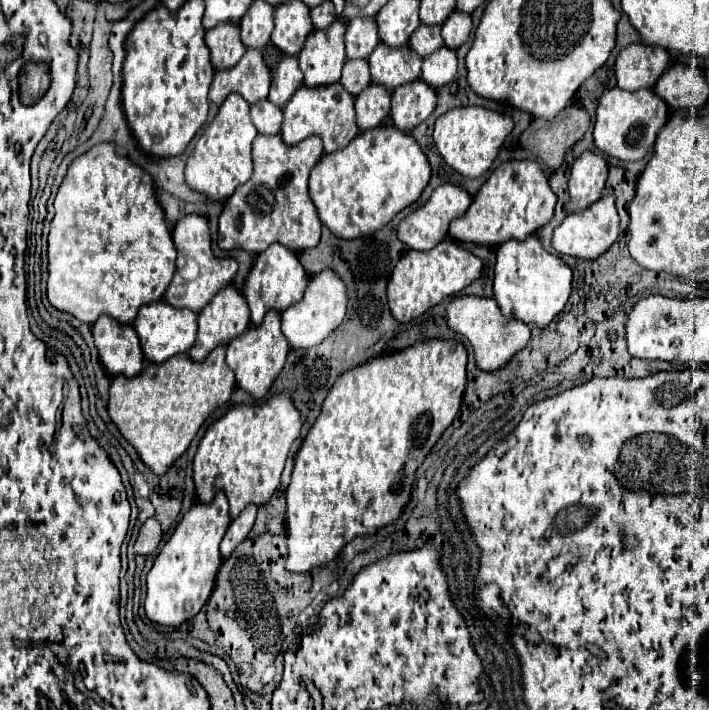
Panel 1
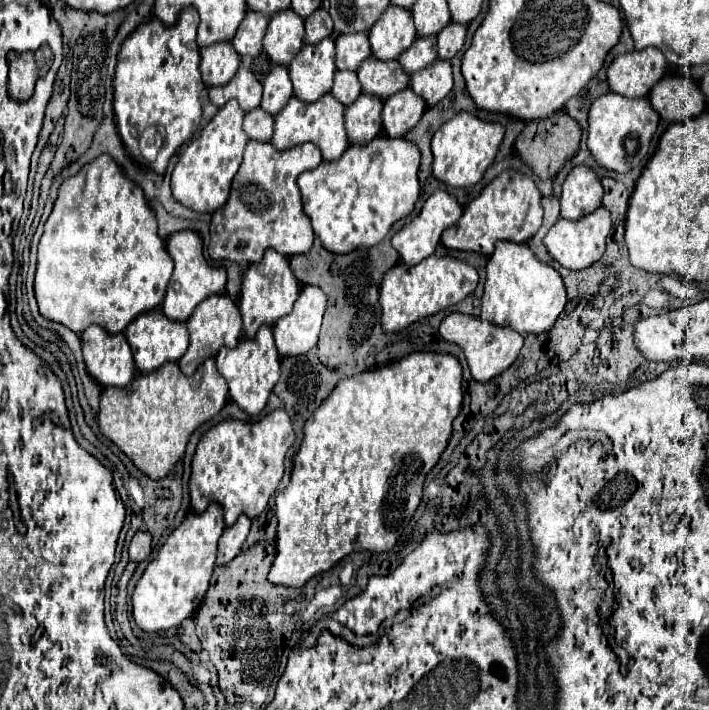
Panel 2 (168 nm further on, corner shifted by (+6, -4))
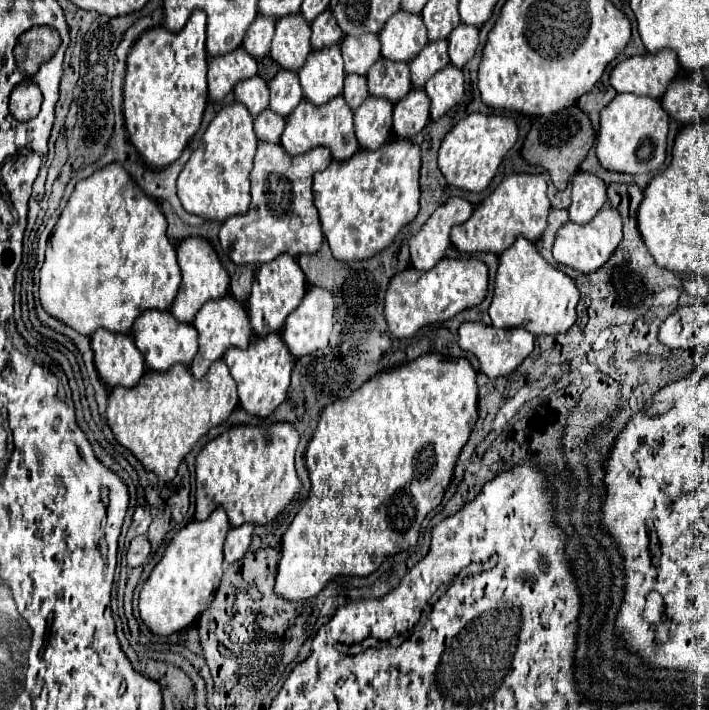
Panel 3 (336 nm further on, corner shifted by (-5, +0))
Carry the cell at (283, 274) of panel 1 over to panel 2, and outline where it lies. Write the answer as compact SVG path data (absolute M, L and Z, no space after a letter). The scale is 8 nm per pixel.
M268 249L264 253L264 259L260 263L252 263L242 279L240 313L242 313L246 337L252 339L252 335L256 335L258 327L262 327L264 323L274 325L282 315L288 315L292 311L294 301L298 299L298 293L300 293L300 283L290 269L288 257L280 255L278 251Z

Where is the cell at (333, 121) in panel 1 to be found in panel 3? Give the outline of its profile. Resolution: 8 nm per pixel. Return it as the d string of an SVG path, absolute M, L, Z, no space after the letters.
M341 95L319 107L303 99L299 107L287 117L285 131L281 135L281 147L291 155L307 153L313 147L327 147L333 161L347 161L353 153L359 151L359 143L353 133L353 111Z

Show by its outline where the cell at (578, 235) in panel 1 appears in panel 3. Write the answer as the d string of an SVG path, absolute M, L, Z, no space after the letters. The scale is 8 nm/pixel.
M605 205L589 223L575 225L569 221L565 227L561 227L561 231L553 243L553 259L559 265L571 267L571 269L577 269L583 273L593 273L603 263L607 263L607 259L617 249L619 241L621 241L621 215L619 215L619 211Z

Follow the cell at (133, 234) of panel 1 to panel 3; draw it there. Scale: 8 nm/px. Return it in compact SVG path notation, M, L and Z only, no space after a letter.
M111 163L91 177L79 181L71 193L67 207L55 223L51 247L47 247L41 267L39 299L41 307L55 319L63 321L81 335L93 335L99 327L129 333L133 321L147 309L167 311L177 295L181 271L177 265L175 247L167 239L167 221L159 205L141 191L141 187L119 165Z

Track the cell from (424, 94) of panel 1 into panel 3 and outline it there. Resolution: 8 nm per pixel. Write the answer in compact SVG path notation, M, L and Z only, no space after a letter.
M413 89L405 99L395 103L393 131L401 139L417 135L429 121L429 99L423 89Z

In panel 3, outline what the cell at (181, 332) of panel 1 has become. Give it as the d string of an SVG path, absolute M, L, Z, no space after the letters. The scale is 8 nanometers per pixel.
M143 311L143 315L139 315L139 319L135 319L133 323L133 339L141 355L145 357L147 367L155 371L167 371L177 363L191 365L197 351L195 327L189 323L179 323L171 315L171 311Z

